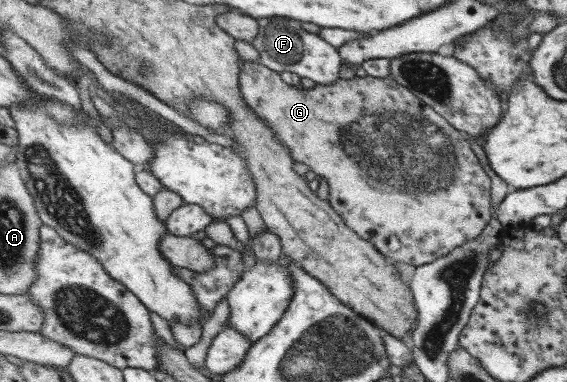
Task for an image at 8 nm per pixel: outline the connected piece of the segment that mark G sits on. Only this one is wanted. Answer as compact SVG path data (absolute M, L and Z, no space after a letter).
M245 61L242 75L239 79L239 88L243 94L243 100L257 113L259 118L266 120L274 132L278 134L285 146L288 146L293 159L306 164L310 170L309 175L324 177L329 186L329 201L333 208L346 220L346 223L355 229L365 240L371 241L378 250L397 265L412 269L422 264L430 263L440 256L463 244L465 241L474 239L491 219L489 206L489 177L486 175L478 158L470 150L467 137L441 115L436 113L430 105L426 105L410 90L397 84L392 76L377 78L375 76L356 77L351 79L339 79L333 84L317 84L312 89L296 88L295 85L287 84L282 79L281 72L270 70L258 62Z

